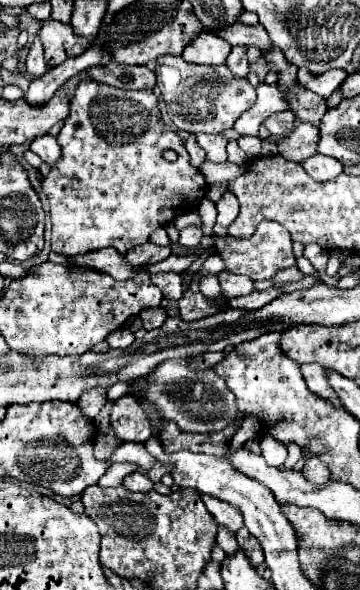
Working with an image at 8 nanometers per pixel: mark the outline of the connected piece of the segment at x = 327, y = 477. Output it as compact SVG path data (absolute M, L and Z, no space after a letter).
M316 454L310 456L310 460L304 464L302 474L304 474L304 478L306 478L310 484L314 484L314 486L330 484L330 482L332 482L332 474L330 474L328 466L322 464L322 460L320 460Z

